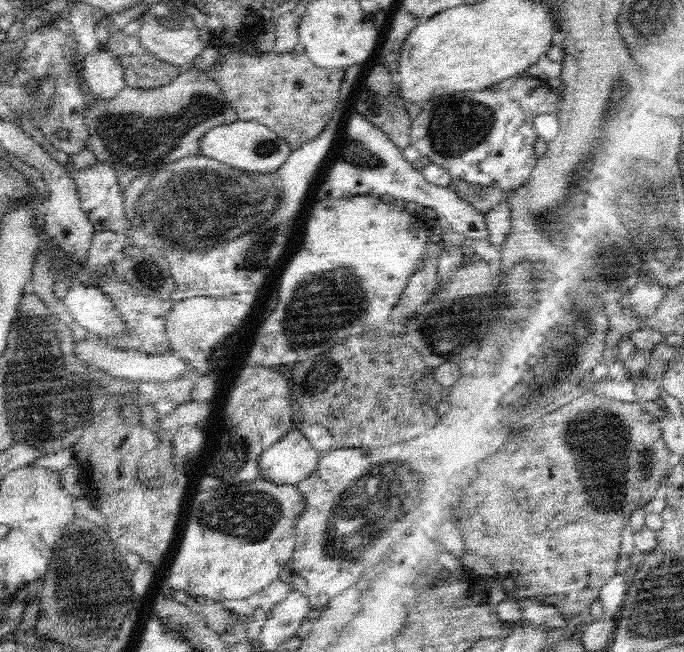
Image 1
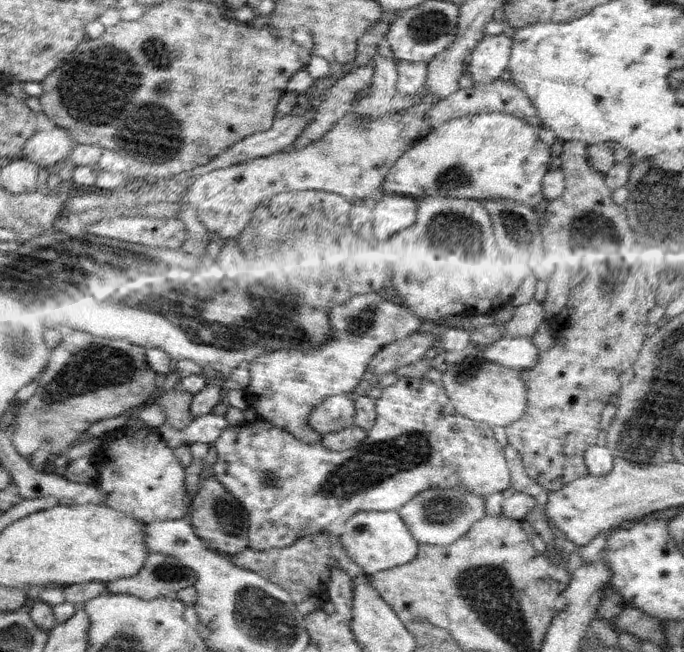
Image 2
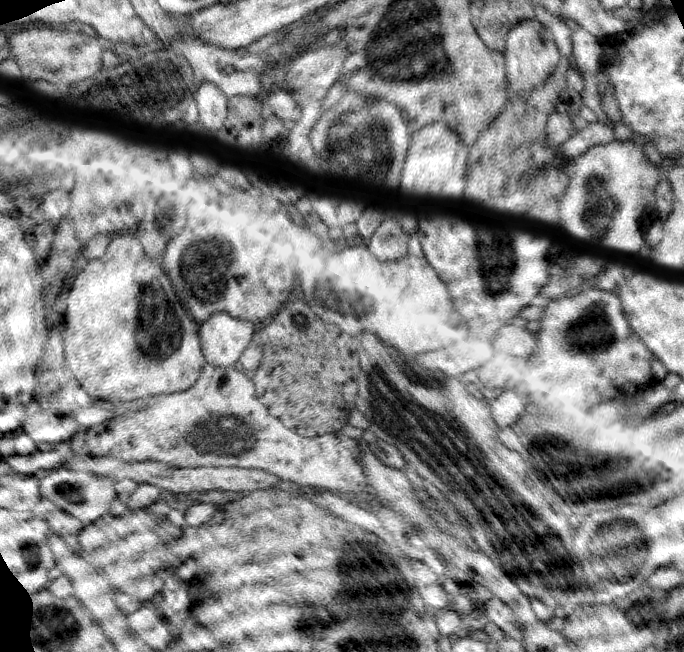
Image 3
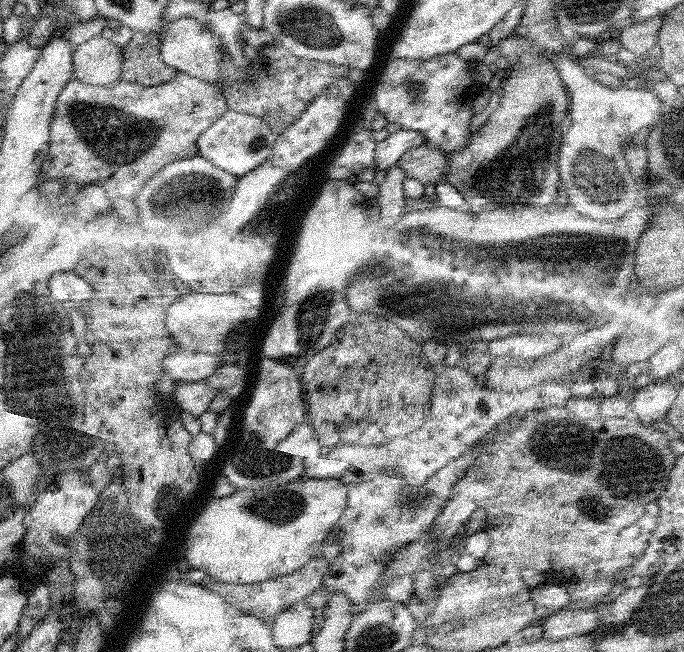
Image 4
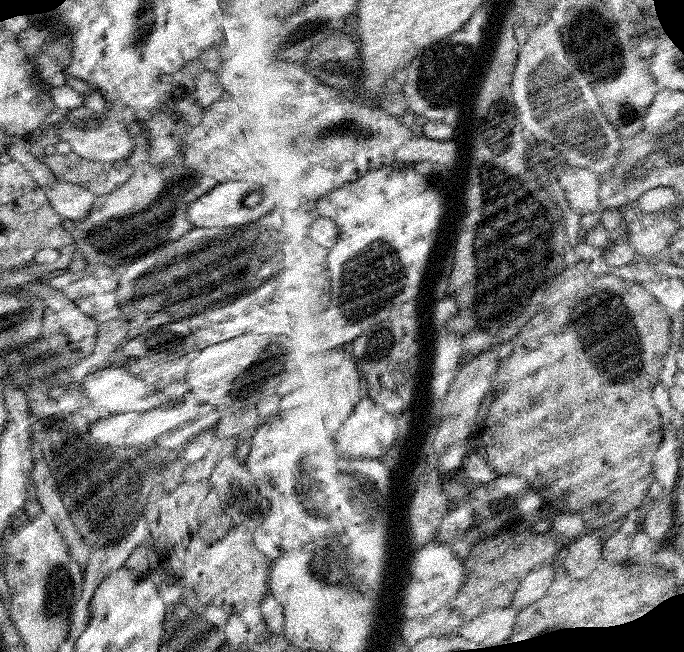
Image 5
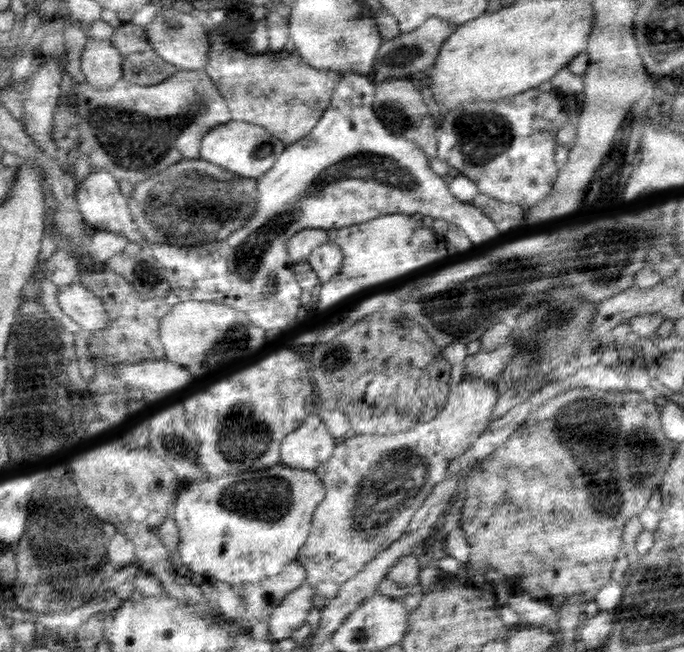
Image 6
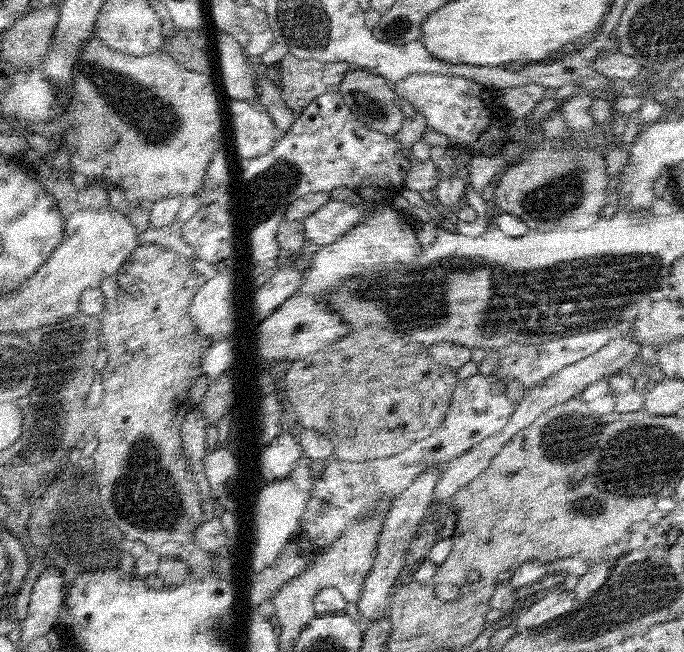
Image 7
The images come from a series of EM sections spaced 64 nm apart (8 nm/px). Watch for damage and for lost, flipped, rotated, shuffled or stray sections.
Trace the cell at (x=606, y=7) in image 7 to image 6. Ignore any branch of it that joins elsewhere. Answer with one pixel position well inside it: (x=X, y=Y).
(x=523, y=45)

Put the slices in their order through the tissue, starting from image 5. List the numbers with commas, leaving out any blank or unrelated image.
5, 1, 6, 3, 4, 2, 7

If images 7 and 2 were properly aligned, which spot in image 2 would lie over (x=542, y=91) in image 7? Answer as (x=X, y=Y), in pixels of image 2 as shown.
(x=64, y=475)

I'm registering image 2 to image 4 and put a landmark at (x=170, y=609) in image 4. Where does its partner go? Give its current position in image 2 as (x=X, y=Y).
(x=587, y=108)

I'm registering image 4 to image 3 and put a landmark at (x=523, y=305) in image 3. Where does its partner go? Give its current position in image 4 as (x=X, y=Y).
(x=366, y=130)

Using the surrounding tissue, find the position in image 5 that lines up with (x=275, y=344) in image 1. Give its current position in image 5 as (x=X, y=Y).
(x=337, y=327)

